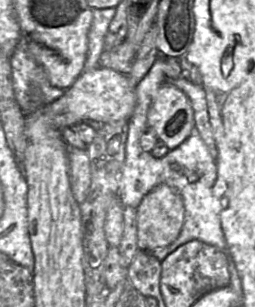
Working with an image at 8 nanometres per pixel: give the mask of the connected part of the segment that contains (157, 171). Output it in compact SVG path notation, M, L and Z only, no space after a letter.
M158 56L149 72L136 86L136 105L129 120L125 162L118 187L118 198L124 206L136 209L144 196L162 183L173 188L181 196L185 217L179 236L167 247L148 251L161 261L180 245L191 240L200 240L221 250L227 249L221 227L221 212L224 209L224 203L213 193L213 186L217 178L216 159L211 156L196 127L192 129L191 134L184 142L169 150L162 158L155 158L151 152L143 151L139 144L141 133L148 126L147 114L152 100L160 86L166 81L163 72L165 58L167 57Z

